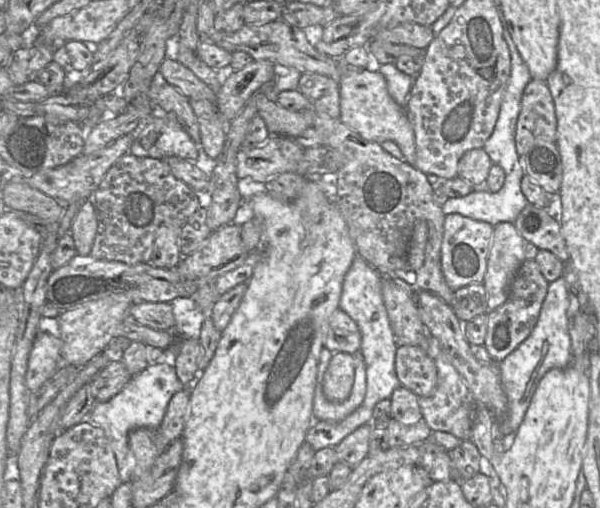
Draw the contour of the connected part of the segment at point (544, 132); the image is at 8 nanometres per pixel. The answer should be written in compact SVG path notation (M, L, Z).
M531 79L523 91L516 124L517 154L523 157L536 137L548 137L556 142L556 124L554 102L546 82Z

